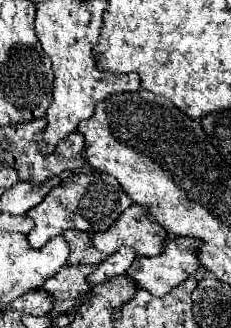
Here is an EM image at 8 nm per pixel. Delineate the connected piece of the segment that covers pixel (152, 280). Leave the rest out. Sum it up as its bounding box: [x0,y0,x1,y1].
[129,237,201,297]

